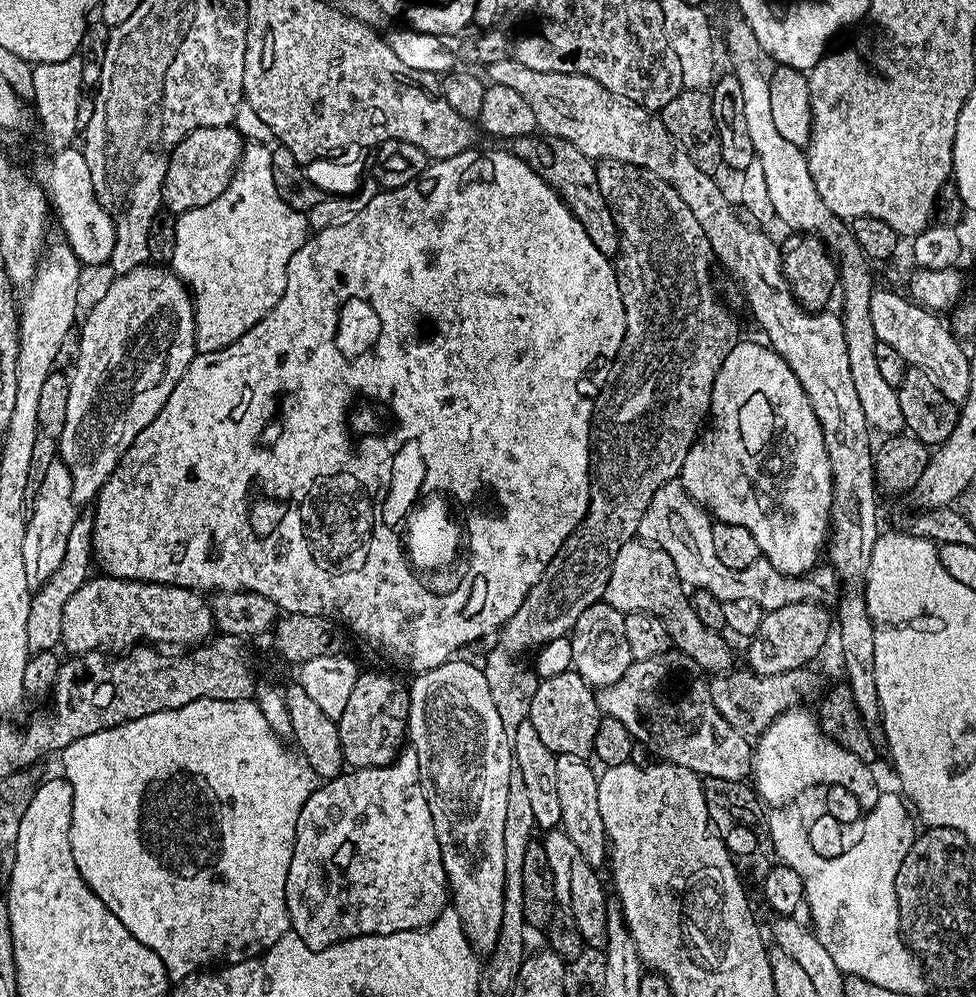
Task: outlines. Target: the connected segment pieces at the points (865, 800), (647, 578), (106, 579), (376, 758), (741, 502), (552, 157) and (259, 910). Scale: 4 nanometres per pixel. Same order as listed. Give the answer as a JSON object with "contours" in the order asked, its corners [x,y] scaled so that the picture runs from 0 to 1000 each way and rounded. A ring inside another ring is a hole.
{"contours":[[[[817,708],[801,715],[777,739],[773,750],[773,789],[782,805],[796,805],[795,798],[807,794],[810,782],[829,782],[832,786],[847,788],[862,786],[879,800],[882,811],[890,812],[900,804],[904,787],[898,783],[890,763],[855,744],[840,731],[837,719],[827,714],[827,709]],[[795,802],[795,803],[794,803]]],[[[655,540],[641,544],[629,560],[618,605],[640,616],[665,614],[673,618],[680,625],[685,643],[696,653],[702,654],[712,664],[714,671],[721,673],[722,670],[725,676],[733,676],[745,675],[751,669],[750,654],[745,644],[738,639],[735,631],[724,630],[715,621],[715,616],[711,616],[706,595],[692,574],[686,557],[677,550],[662,546]]],[[[95,577],[81,588],[67,606],[63,643],[70,656],[101,653],[123,656],[149,644],[156,648],[200,648],[218,637],[217,608],[206,595],[177,586],[151,586],[144,582],[101,577]]],[[[370,673],[363,684],[363,692],[355,704],[355,712],[350,712],[350,720],[344,723],[348,751],[352,757],[353,767],[358,771],[390,770],[402,765],[410,757],[416,746],[418,732],[418,696],[419,691],[410,682],[397,678],[393,674]]],[[[755,343],[750,348],[748,355],[744,355],[744,359],[732,379],[730,412],[727,414],[727,425],[731,425],[731,429],[727,430],[728,428],[726,428],[703,455],[703,463],[699,463],[695,482],[705,492],[710,504],[728,515],[737,525],[764,528],[764,532],[768,532],[768,536],[773,536],[773,544],[777,544],[780,559],[787,561],[797,573],[817,579],[831,573],[832,570],[841,565],[842,555],[845,553],[846,543],[850,538],[850,527],[852,525],[850,459],[846,455],[846,443],[842,439],[842,427],[838,427],[838,419],[826,399],[826,391],[822,391],[818,379],[814,379],[814,375],[809,371],[809,367],[805,367],[802,359],[792,349],[788,349],[786,344],[762,344]]],[[[547,134],[532,136],[526,141],[525,151],[529,157],[535,158],[552,174],[554,179],[577,199],[578,205],[585,211],[590,221],[596,224],[597,230],[605,238],[605,243],[608,243],[609,247],[623,260],[630,260],[635,252],[635,237],[632,234],[628,216],[625,215],[625,209],[621,207],[617,191],[614,190],[610,161],[596,154],[590,146],[585,146],[584,143],[569,141],[567,151],[561,143],[551,138],[555,139]]],[[[261,701],[204,702],[182,712],[159,714],[110,730],[100,736],[80,740],[80,744],[73,746],[64,755],[64,778],[72,784],[76,796],[74,827],[70,834],[76,865],[92,893],[115,914],[117,921],[121,921],[121,925],[125,925],[125,929],[129,929],[129,933],[133,933],[133,937],[137,937],[145,949],[154,949],[154,953],[166,961],[166,969],[170,969],[173,984],[186,984],[210,969],[233,969],[249,963],[261,963],[297,933],[293,909],[293,877],[297,877],[305,816],[309,816],[314,800],[324,794],[326,780],[318,764],[314,764],[306,753],[298,749],[295,751],[291,746],[294,745],[283,737],[277,724],[273,724]]]]}

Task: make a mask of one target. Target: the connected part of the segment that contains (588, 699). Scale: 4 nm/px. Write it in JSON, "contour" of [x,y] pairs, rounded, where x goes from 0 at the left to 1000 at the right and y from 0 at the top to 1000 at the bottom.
{"contour":[[[583,672],[550,685],[541,722],[551,735],[551,740],[555,740],[555,744],[559,744],[559,748],[571,758],[592,756],[602,760],[608,757],[609,736],[613,736],[616,717],[611,694],[590,673]]]}

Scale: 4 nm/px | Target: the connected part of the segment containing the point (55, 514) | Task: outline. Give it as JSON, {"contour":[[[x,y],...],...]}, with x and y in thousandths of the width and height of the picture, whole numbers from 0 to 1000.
{"contour":[[[59,459],[47,471],[43,485],[37,492],[27,528],[27,544],[23,557],[27,563],[27,584],[31,584],[34,592],[41,591],[63,567],[72,532],[76,529],[81,513],[81,509],[75,504],[75,481],[72,479],[71,469]]]}

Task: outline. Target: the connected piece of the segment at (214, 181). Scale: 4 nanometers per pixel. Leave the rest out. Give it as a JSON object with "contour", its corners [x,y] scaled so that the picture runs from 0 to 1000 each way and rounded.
{"contour":[[[238,124],[204,128],[186,138],[168,166],[167,208],[173,209],[176,215],[183,215],[219,203],[219,199],[232,191],[242,168],[246,165],[251,143],[250,137]]]}

